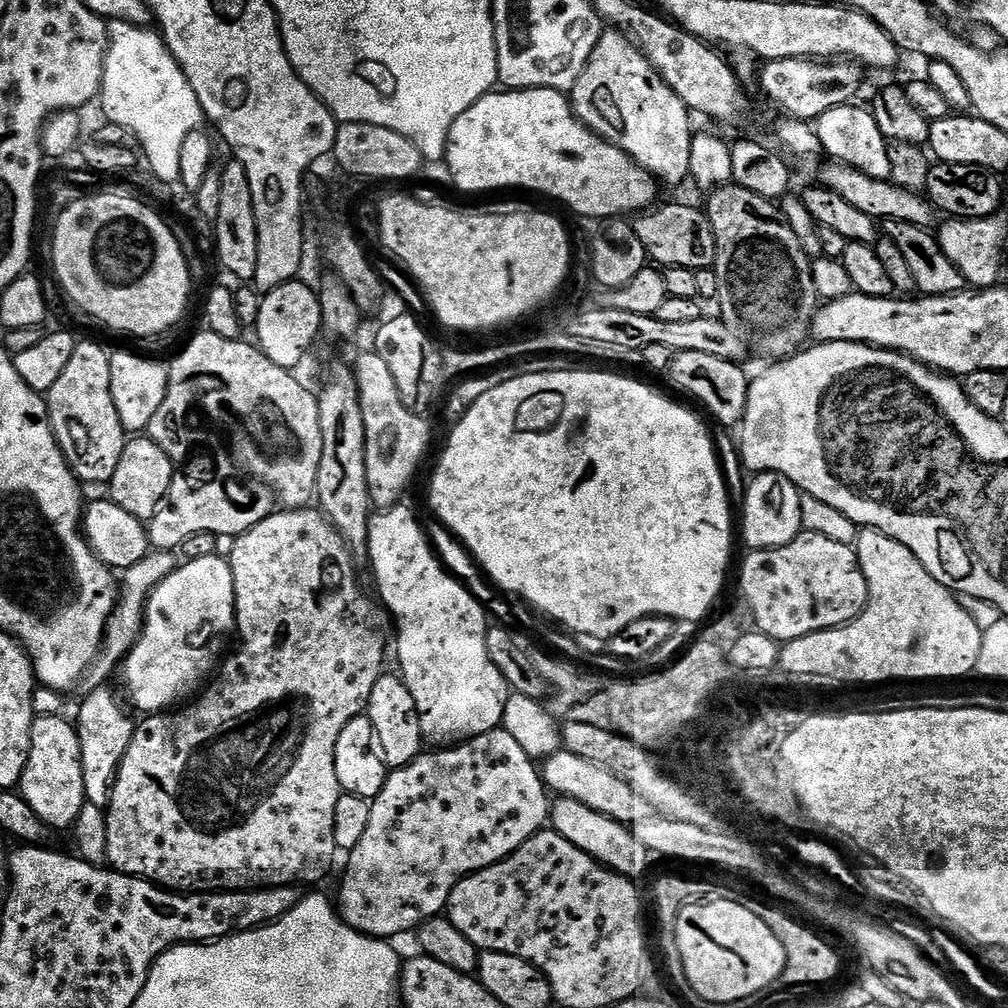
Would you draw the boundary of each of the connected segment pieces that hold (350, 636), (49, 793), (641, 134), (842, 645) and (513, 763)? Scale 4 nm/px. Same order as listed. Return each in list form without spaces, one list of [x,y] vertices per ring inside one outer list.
[[[312,506],[273,511],[272,515],[267,516],[262,522],[235,537],[231,544],[232,556],[229,555],[227,561],[234,574],[234,632],[235,635],[240,635],[240,645],[237,646],[236,652],[227,653],[228,661],[226,656],[219,665],[214,679],[195,699],[185,703],[179,710],[145,715],[141,719],[144,721],[141,724],[139,721],[135,725],[130,750],[126,750],[120,763],[104,818],[106,860],[115,871],[121,872],[124,876],[137,876],[140,880],[149,880],[162,888],[185,894],[281,888],[287,884],[295,885],[296,879],[307,872],[310,879],[320,880],[331,870],[332,859],[338,855],[334,842],[334,810],[338,807],[338,798],[342,794],[338,770],[334,766],[338,734],[342,734],[342,730],[346,730],[346,726],[354,718],[365,715],[370,690],[374,690],[374,682],[378,682],[378,678],[385,671],[385,613],[378,607],[375,599],[372,601],[360,589],[360,580],[356,577],[355,566],[352,565],[353,553],[323,512]]]
[[[61,715],[39,716],[32,721],[27,764],[20,775],[19,795],[49,829],[73,827],[85,804],[82,781],[81,742],[75,725]]]
[[[601,31],[598,46],[594,46],[578,82],[572,87],[570,103],[572,111],[589,130],[622,149],[638,166],[656,177],[661,185],[680,184],[689,179],[690,142],[694,135],[690,110],[682,98],[678,98],[678,94],[666,86],[654,66],[650,66],[650,62],[623,31]]]
[[[864,528],[857,535],[854,547],[858,562],[862,566],[862,574],[866,578],[869,589],[874,590],[874,594],[868,597],[868,605],[865,606],[864,611],[860,613],[858,618],[854,618],[849,624],[843,624],[841,628],[831,628],[825,632],[806,634],[806,638],[787,641],[781,647],[778,668],[790,674],[825,675],[828,678],[834,678],[841,685],[880,684],[883,680],[952,680],[955,676],[966,675],[967,672],[969,674],[975,673],[978,654],[982,650],[982,638],[984,634],[980,631],[978,622],[974,622],[974,618],[970,618],[970,614],[966,614],[966,610],[962,610],[957,593],[951,592],[946,586],[942,586],[942,582],[938,582],[932,577],[926,570],[926,566],[922,566],[922,562],[918,562],[918,558],[909,548],[902,546],[902,542],[898,542],[894,538],[882,534],[876,528]]]
[[[503,727],[495,728],[493,732],[476,736],[470,741],[449,747],[447,750],[428,751],[411,760],[406,766],[389,771],[388,781],[384,783],[380,793],[370,801],[372,809],[370,810],[370,823],[366,825],[366,834],[362,834],[358,846],[354,846],[347,853],[348,869],[345,870],[344,881],[340,884],[338,911],[345,924],[350,925],[354,930],[363,932],[365,936],[393,938],[392,936],[400,936],[403,932],[410,931],[411,933],[419,929],[425,920],[432,920],[447,909],[450,894],[462,878],[472,876],[478,870],[502,862],[511,852],[516,852],[527,840],[534,838],[534,834],[545,831],[549,823],[550,793],[544,786],[541,769],[537,761],[528,756],[526,750],[522,750],[522,746],[518,746],[518,742],[504,731]]]

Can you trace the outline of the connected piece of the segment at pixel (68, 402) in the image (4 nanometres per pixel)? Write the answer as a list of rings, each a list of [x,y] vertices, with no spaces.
[[[77,343],[70,354],[66,368],[58,374],[58,380],[50,386],[46,393],[46,419],[52,427],[54,438],[62,450],[65,462],[68,463],[77,480],[88,484],[107,485],[111,481],[114,470],[118,470],[118,458],[122,458],[122,450],[126,443],[126,433],[118,418],[118,410],[114,410],[114,398],[110,394],[109,353],[104,352],[100,344]]]

